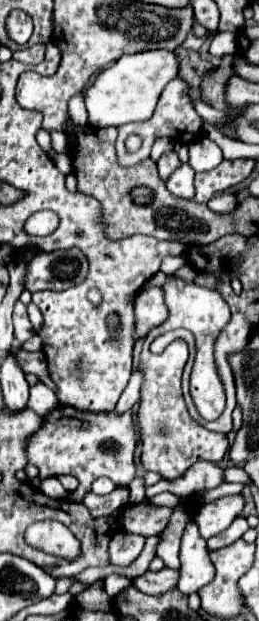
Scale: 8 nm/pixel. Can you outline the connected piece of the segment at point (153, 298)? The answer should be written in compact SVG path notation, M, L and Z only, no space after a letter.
M146 285L134 303L136 311L136 339L144 337L152 327L166 319L166 305L162 301L160 287Z

